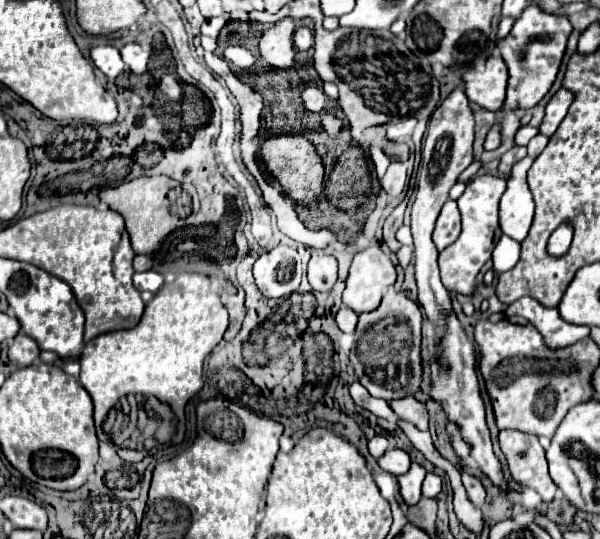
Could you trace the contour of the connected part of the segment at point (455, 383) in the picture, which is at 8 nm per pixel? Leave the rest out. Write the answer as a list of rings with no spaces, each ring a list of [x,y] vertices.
[[[454,310],[448,312],[446,316],[446,334],[430,344],[430,358],[432,362],[438,364],[438,376],[430,384],[430,398],[442,404],[446,416],[450,422],[454,422],[460,428],[460,436],[466,444],[470,444],[470,456],[478,462],[482,472],[488,474],[488,478],[502,490],[508,490],[508,496],[512,502],[520,502],[520,494],[510,490],[504,474],[500,472],[500,460],[496,458],[492,450],[492,440],[490,440],[490,430],[486,426],[486,408],[484,400],[480,396],[480,384],[478,384],[478,374],[476,374],[476,350],[474,344],[468,340],[464,326],[456,318]]]

